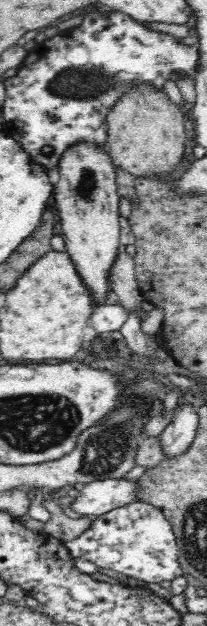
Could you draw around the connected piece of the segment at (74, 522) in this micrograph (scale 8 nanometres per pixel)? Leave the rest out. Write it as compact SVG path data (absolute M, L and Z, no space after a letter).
M50 496L48 500L43 500L42 507L49 512L50 518L44 523L44 534L52 535L64 542L71 541L79 537L87 527L89 520L86 517L73 516L57 500L56 496Z

